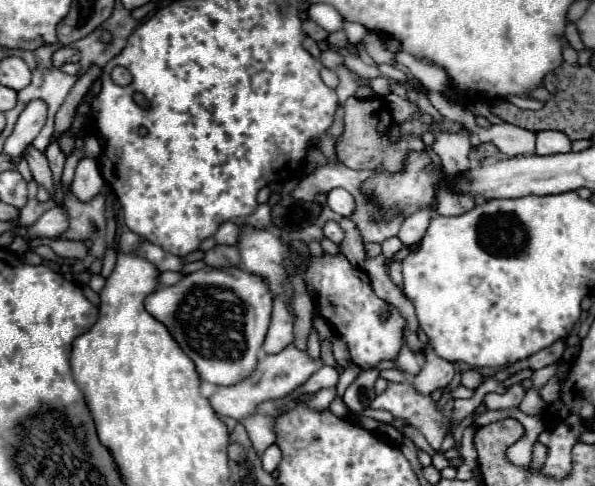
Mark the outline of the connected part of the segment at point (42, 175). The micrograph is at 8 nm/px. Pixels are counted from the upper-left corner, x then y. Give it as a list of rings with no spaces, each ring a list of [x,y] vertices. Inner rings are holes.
[[[29,145],[27,151],[25,151],[25,159],[27,159],[29,167],[31,167],[33,179],[49,191],[51,199],[55,199],[55,181],[53,181],[53,173],[51,173],[51,169],[49,169],[49,165],[47,165],[45,155],[39,153],[33,145]]]

